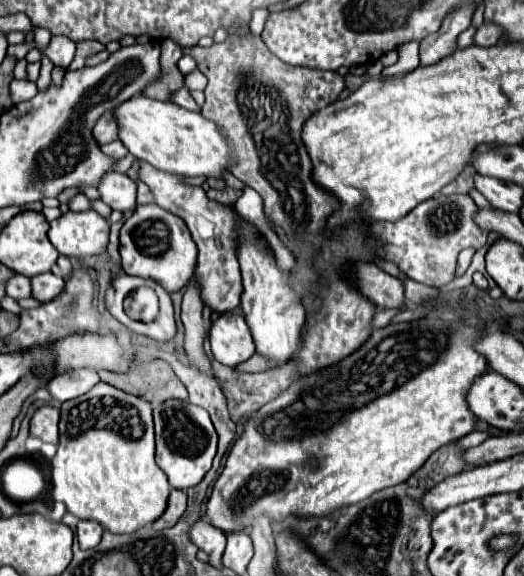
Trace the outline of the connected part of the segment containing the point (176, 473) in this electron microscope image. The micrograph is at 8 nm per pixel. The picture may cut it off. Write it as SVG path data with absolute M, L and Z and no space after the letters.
M167 400L153 408L153 418L157 440L155 462L167 474L171 488L187 490L197 486L211 470L211 462L217 452L217 432L211 424L209 414L203 408L183 400Z

